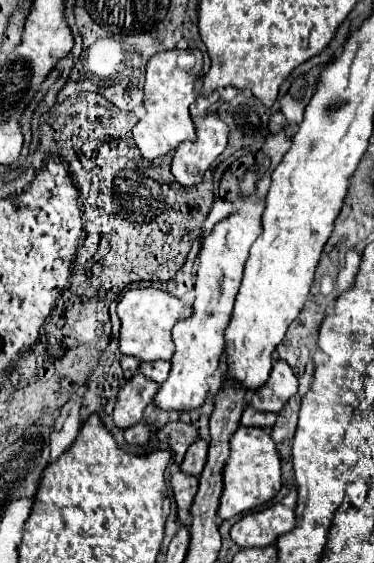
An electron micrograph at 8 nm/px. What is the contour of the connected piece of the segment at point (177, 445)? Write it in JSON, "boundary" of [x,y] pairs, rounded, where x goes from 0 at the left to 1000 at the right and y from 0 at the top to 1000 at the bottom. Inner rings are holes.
{"boundary":[[[468,748],[468,751],[447,751],[420,769],[420,776],[425,776],[425,783],[441,783],[457,794],[468,826],[484,826],[489,812],[495,812],[495,805],[505,798],[505,790],[532,780],[532,769],[527,769],[521,758],[489,751],[489,748]]]}

